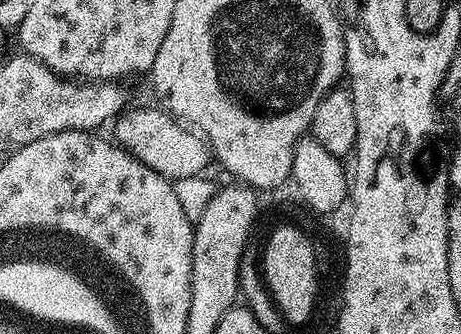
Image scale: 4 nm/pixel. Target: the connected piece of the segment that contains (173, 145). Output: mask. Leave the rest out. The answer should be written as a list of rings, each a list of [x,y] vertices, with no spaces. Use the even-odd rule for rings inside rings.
[[[130,107],[122,112],[112,125],[112,128],[114,127],[111,133],[112,139],[146,168],[155,170],[170,182],[179,178],[202,175],[211,164],[211,149],[208,143],[192,127],[186,126],[177,117],[169,115],[164,108],[152,107]]]

